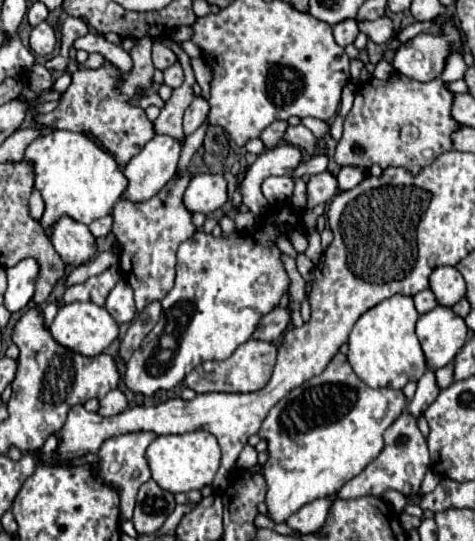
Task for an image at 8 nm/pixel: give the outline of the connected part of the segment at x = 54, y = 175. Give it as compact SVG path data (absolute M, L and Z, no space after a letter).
M48 131L26 147L24 161L34 167L34 187L38 187L44 197L44 217L48 217L48 221L70 215L72 219L82 219L84 225L90 225L94 219L106 217L128 187L128 179L116 159L84 133Z

